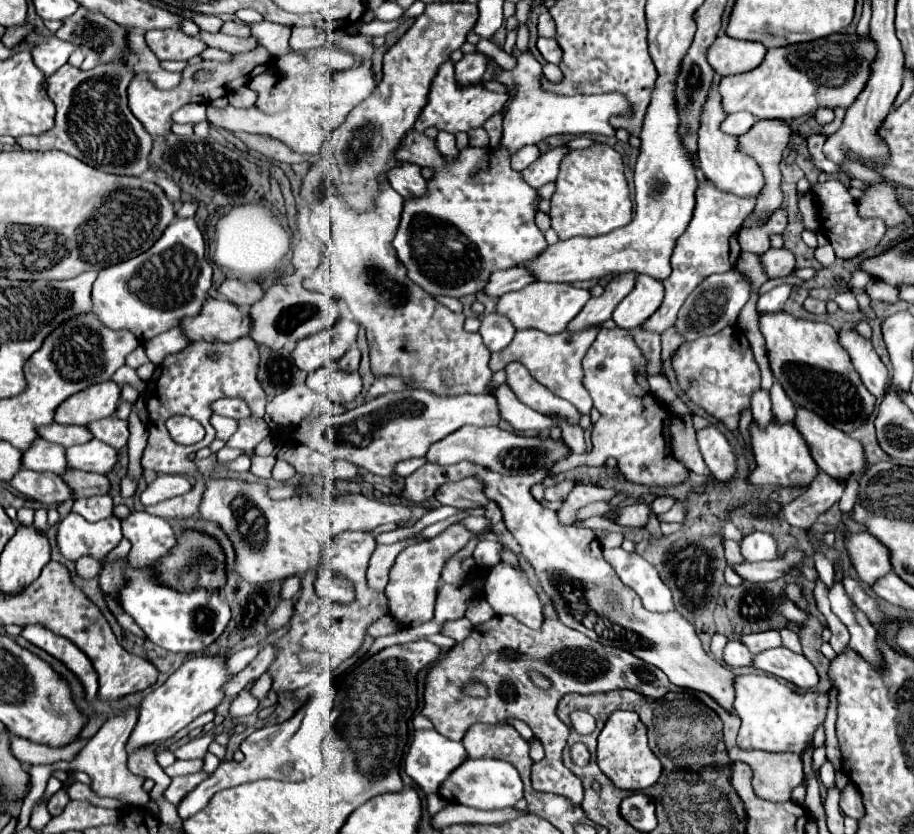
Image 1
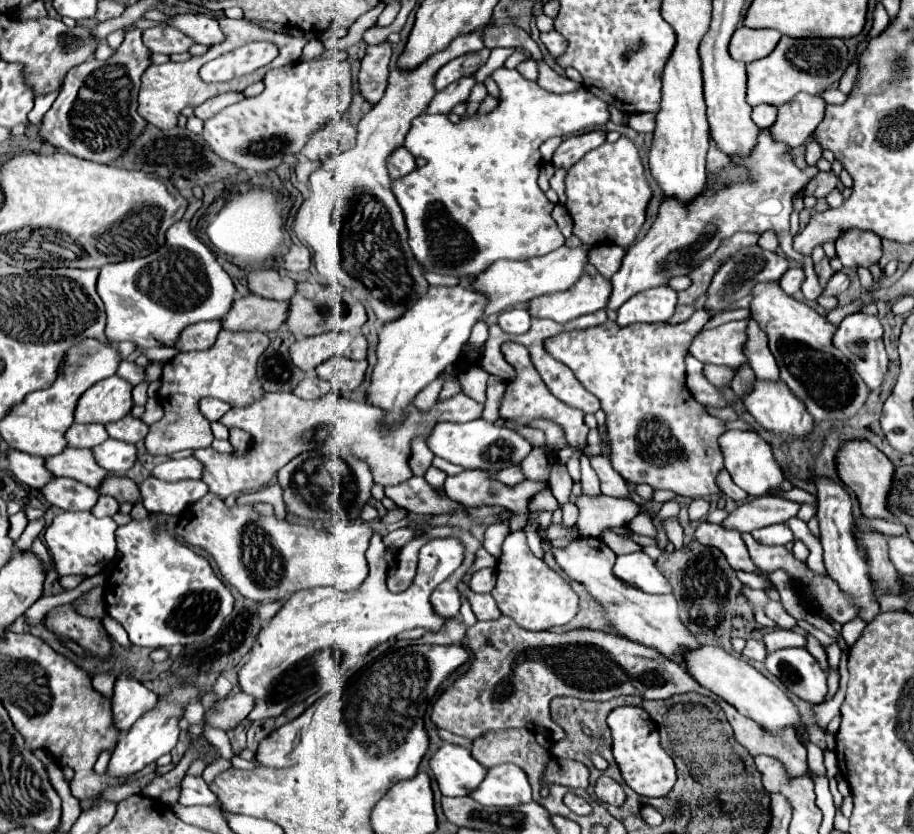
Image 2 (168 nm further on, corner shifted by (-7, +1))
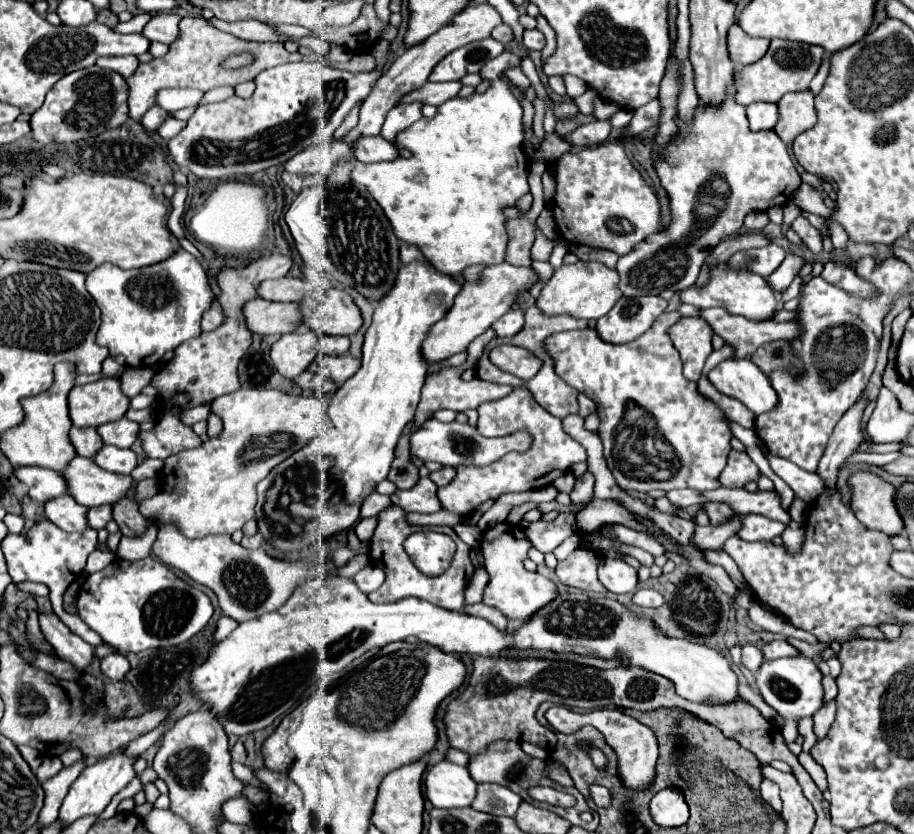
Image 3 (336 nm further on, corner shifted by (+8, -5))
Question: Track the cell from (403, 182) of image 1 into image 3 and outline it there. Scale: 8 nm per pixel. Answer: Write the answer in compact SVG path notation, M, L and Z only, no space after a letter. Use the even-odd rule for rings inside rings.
M368 136L368 138L358 138L354 144L356 158L360 162L388 162L398 156L398 150L392 142L384 140L382 136Z

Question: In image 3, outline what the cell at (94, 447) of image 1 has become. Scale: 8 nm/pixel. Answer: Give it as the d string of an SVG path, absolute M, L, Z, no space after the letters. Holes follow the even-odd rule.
M104 446L96 456L94 462L108 470L108 472L116 472L116 474L130 474L136 468L136 454L132 450L124 450L124 448L116 448L116 446Z

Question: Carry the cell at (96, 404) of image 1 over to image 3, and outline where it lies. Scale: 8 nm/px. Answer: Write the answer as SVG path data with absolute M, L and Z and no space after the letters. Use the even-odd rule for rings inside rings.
M100 378L84 386L74 386L68 404L74 426L102 426L120 420L128 410L130 398L122 394L118 378Z

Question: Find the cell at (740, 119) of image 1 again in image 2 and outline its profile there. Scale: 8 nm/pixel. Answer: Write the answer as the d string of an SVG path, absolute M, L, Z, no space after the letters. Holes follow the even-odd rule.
M755 106L753 108L753 122L759 128L769 128L775 122L775 118L777 118L777 108L771 108L771 106Z

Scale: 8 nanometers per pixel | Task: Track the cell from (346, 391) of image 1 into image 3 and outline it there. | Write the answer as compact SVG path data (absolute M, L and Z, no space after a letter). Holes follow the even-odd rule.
M320 354L310 366L308 370L318 372L330 380L336 382L336 386L342 386L350 376L356 374L356 370L360 368L360 360L344 354L344 356L330 356L330 354Z

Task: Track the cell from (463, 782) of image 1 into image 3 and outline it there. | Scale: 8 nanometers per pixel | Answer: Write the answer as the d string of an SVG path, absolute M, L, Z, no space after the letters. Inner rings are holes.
M480 784L480 792L472 804L478 812L494 814L494 816L514 816L522 798L514 794L510 788L502 788L502 784Z

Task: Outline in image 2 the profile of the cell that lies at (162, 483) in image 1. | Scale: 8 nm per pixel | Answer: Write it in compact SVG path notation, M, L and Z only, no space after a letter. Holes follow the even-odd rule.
M149 476L139 484L139 490L147 512L181 514L187 506L195 504L207 494L207 484L203 480L165 482L155 476Z

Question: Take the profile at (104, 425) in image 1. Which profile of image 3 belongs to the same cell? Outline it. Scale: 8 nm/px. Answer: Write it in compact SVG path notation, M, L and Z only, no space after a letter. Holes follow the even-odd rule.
M120 418L116 422L108 422L108 424L98 426L98 432L106 444L112 444L118 448L130 448L138 438L140 424Z

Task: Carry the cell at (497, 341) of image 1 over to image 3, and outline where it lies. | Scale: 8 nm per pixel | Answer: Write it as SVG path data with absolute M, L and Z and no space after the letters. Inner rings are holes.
M508 310L500 320L492 324L496 336L514 336L524 326L524 310Z

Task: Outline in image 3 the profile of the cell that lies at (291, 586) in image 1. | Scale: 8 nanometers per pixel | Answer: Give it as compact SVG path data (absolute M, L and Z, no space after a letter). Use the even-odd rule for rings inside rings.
M222 616L218 622L216 622L216 634L214 634L214 640L216 642L220 642L220 640L224 640L234 628L236 628L238 624L232 620L232 618L228 618L228 616Z

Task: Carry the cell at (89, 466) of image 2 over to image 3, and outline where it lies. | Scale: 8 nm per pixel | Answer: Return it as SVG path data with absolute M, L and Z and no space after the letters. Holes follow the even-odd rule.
M76 456L62 474L68 476L70 496L86 508L102 504L112 506L126 498L126 494L136 486L132 476L102 470L92 458L82 456Z

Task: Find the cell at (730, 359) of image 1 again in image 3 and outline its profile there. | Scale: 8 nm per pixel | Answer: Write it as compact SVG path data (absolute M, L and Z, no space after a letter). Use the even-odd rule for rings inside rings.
M680 318L670 330L668 336L676 350L680 352L684 372L688 372L688 380L698 382L698 376L702 374L704 362L708 354L712 352L712 328L708 322L700 318Z

